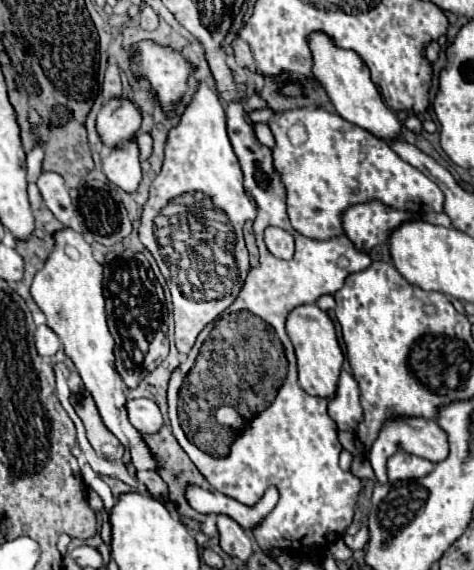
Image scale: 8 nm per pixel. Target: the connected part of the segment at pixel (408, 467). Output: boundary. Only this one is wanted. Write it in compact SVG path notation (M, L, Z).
M398 451L388 459L388 481L402 481L402 479L420 479L428 475L434 465L426 459L420 459L412 453Z

